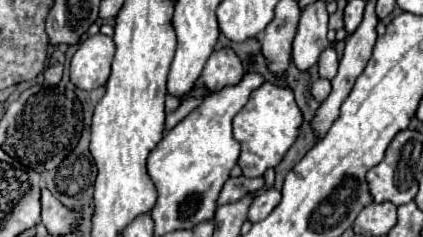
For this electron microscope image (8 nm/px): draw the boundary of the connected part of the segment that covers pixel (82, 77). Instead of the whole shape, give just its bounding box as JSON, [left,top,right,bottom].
[70,35,114,89]

